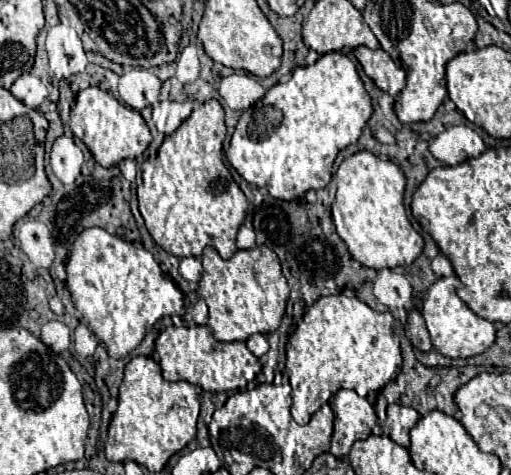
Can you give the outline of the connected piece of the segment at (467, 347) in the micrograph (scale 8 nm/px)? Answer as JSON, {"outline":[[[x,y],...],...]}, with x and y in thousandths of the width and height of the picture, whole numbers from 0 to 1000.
{"outline":[[[894,581],[859,585],[836,615],[836,632],[828,636],[828,669],[836,678],[836,695],[843,703],[843,720],[855,741],[879,754],[918,754],[930,745],[949,741],[965,716],[969,716],[969,686],[957,674],[937,669],[930,657],[918,653],[918,644],[894,623],[890,594],[898,594]]]}

